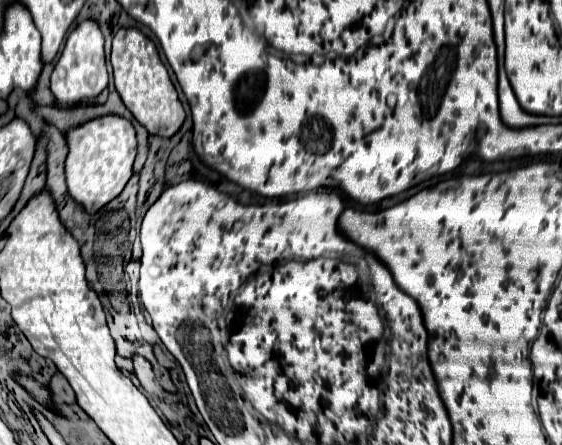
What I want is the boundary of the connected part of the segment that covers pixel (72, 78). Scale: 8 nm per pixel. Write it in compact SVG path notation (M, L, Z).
M93 20L81 22L67 38L61 58L51 72L51 92L55 96L57 108L73 108L85 98L95 98L107 88L107 66L103 52L103 34Z

